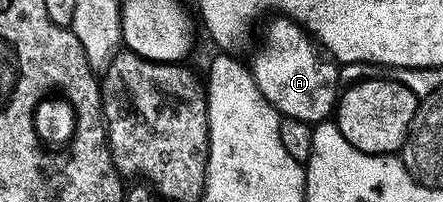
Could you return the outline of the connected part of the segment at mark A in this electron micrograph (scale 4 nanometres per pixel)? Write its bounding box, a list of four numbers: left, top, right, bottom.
[249,16,341,124]

